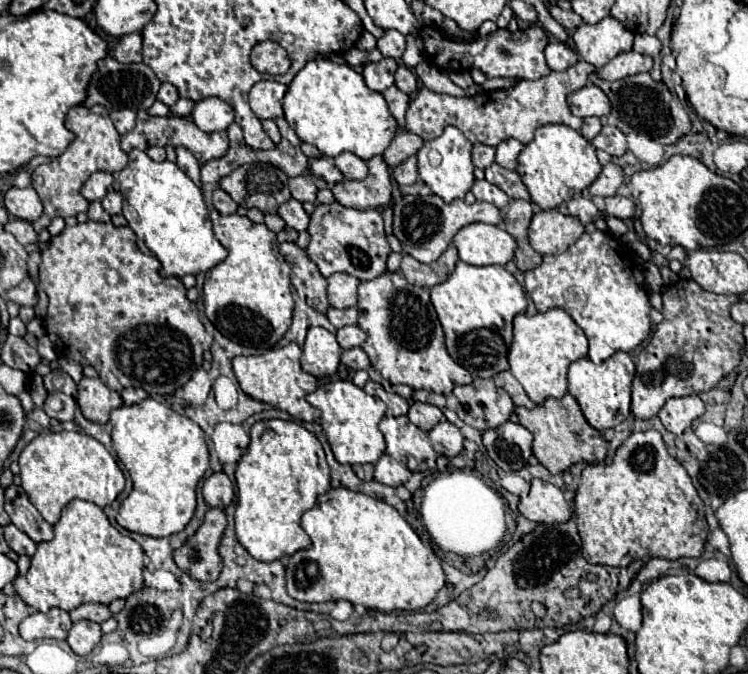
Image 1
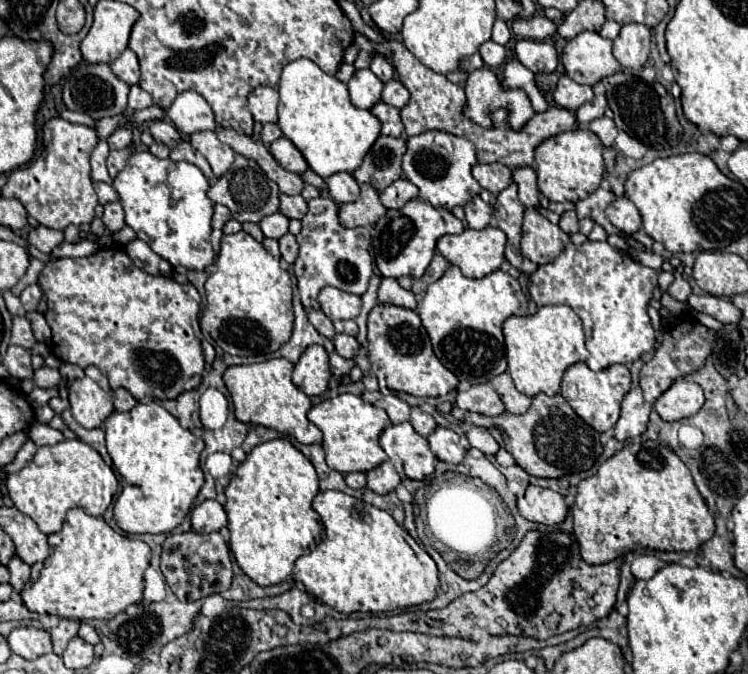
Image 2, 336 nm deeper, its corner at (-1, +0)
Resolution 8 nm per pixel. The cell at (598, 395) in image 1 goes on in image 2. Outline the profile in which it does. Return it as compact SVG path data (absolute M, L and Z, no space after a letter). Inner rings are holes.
M579 362L567 368L567 372L563 374L563 382L561 382L563 398L575 410L575 414L583 418L597 432L605 432L617 424L621 400L629 392L629 388L631 388L631 374L627 366L623 364L613 364L611 368L605 368L603 372L593 372L587 368L587 364Z

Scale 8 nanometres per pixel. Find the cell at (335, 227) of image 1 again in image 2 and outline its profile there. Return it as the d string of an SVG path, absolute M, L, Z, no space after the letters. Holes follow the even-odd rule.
M331 198L309 200L309 212L303 216L303 228L297 234L299 256L295 260L297 288L305 310L317 308L317 294L323 286L335 286L343 292L363 296L373 276L373 260L369 256L369 230L367 228L343 228L339 222L339 204Z

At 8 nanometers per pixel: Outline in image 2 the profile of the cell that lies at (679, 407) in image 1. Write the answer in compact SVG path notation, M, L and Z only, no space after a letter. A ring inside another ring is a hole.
M677 378L657 400L655 400L655 410L657 414L667 420L683 420L701 410L705 402L703 388L695 382L689 382L685 378Z

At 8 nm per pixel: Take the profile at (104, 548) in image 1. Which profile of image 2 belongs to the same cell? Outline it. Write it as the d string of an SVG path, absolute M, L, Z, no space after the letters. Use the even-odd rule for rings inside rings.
M71 508L63 522L63 528L49 536L51 554L31 566L31 578L21 590L23 604L37 614L57 614L59 618L91 620L91 618L115 618L129 604L143 598L143 572L151 560L151 548L139 538L127 538L115 532L103 518L85 514L81 508Z

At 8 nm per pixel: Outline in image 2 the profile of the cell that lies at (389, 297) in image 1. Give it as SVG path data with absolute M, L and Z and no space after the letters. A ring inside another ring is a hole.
M375 306L369 312L369 362L371 370L377 376L383 376L387 382L387 388L393 392L407 392L413 396L429 396L439 398L449 394L457 388L459 380L453 372L443 368L439 364L439 358L431 350L431 342L427 340L427 332L423 332L419 314L407 308L395 308L395 306Z

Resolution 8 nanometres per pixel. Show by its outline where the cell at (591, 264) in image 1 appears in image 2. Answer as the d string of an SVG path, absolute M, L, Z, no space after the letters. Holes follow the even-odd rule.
M589 240L579 246L567 244L553 262L539 266L537 272L533 272L531 280L529 280L529 292L531 292L531 298L537 302L537 306L567 304L583 320L585 346L589 350L587 366L593 372L605 370L611 364L629 366L631 362L639 360L643 354L653 350L655 332L649 322L647 304L649 304L655 288L657 288L657 272L653 268L637 264L629 254L613 250L607 242L589 242Z

